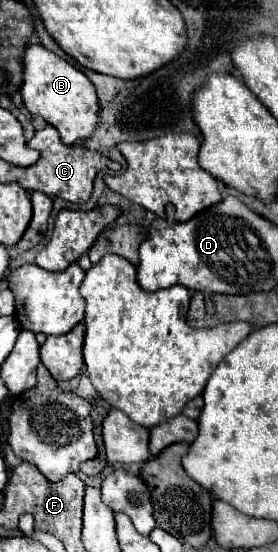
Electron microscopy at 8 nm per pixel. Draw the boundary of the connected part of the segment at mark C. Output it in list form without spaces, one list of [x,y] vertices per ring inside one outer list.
[[[47,125],[35,133],[35,137],[28,142],[30,148],[41,151],[41,159],[25,169],[25,189],[27,191],[41,191],[49,197],[61,197],[71,203],[85,203],[93,191],[95,175],[107,165],[107,157],[99,155],[97,151],[79,147],[79,145],[63,145],[55,127]]]

